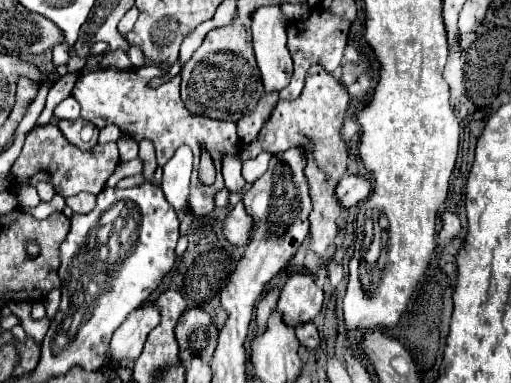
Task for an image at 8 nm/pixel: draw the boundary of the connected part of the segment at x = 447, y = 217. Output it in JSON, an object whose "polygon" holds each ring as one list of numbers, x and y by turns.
{"polygon":[[444,210,440,218,442,218,442,230,444,232,450,232,450,236,454,236,454,234,458,234,462,230,460,228,460,220,458,220,458,216,454,212]]}

